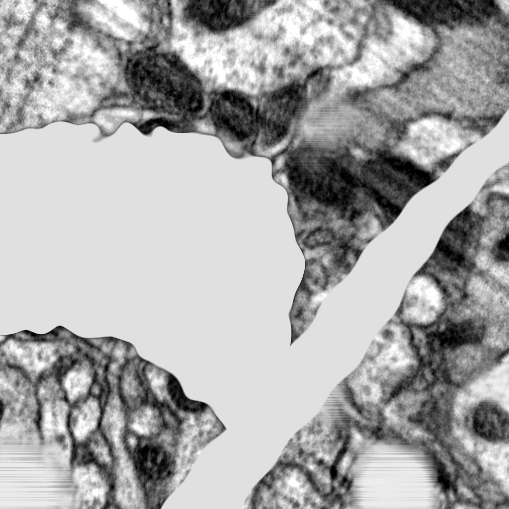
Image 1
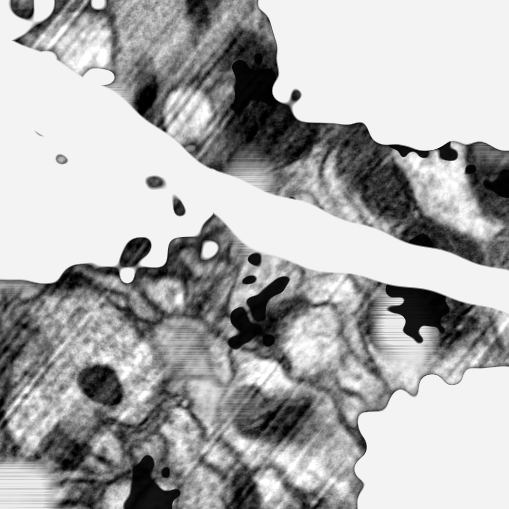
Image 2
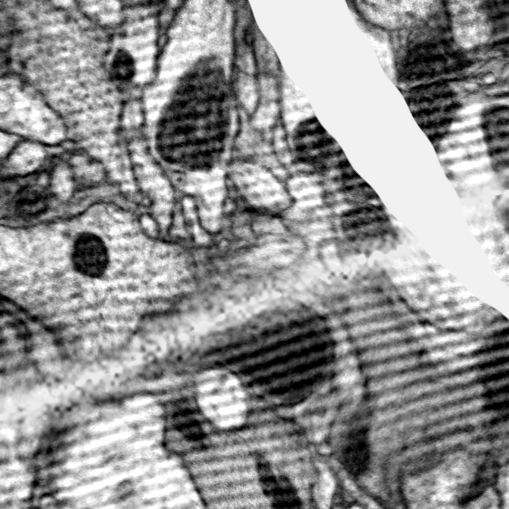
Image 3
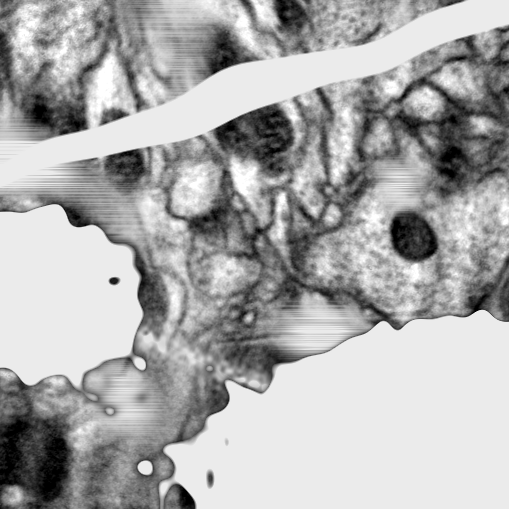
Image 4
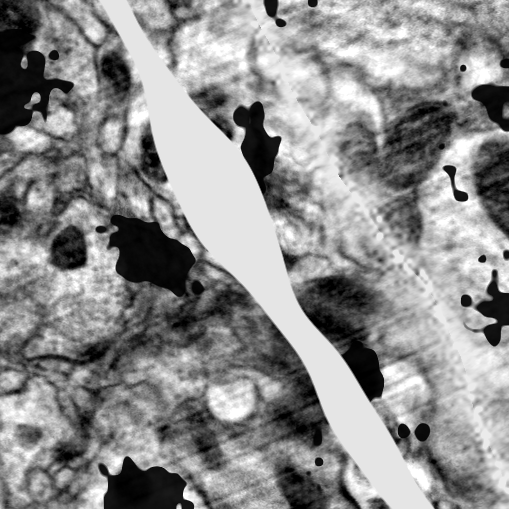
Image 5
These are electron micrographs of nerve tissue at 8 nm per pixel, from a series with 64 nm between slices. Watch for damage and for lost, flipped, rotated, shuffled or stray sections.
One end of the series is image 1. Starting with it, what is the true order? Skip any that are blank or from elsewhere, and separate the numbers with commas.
1, 5, 2, 4, 3

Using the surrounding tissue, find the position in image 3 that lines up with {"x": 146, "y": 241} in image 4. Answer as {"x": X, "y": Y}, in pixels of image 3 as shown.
{"x": 328, "y": 218}

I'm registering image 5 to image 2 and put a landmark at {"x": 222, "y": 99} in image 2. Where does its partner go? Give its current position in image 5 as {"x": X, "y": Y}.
{"x": 268, "y": 386}

